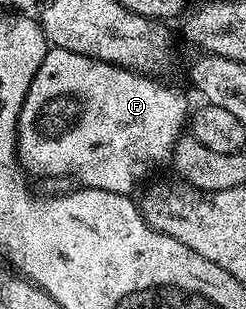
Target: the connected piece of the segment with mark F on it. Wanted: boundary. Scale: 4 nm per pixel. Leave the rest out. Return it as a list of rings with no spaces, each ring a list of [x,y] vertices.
[[[51,47],[46,53],[44,62],[32,78],[32,86],[22,103],[20,118],[18,119],[18,159],[21,167],[27,173],[35,172],[38,178],[71,176],[79,185],[88,188],[99,188],[109,192],[120,192],[123,194],[133,193],[133,188],[153,170],[157,164],[162,164],[171,159],[174,151],[174,143],[183,133],[184,125],[188,120],[188,108],[186,112],[186,100],[174,88],[169,88],[166,84],[158,84],[157,79],[143,76],[141,72],[131,72],[128,68],[117,68],[115,64],[106,64],[102,60],[94,60],[84,54],[76,54],[68,51],[67,48]]]

